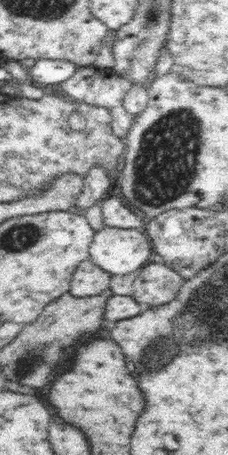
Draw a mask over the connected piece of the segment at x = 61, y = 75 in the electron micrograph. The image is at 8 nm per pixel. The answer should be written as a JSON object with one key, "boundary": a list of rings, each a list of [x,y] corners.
{"boundary":[[[37,59],[32,67],[28,68],[28,80],[46,83],[48,89],[56,87],[63,81],[74,76],[80,65],[62,59]]]}

